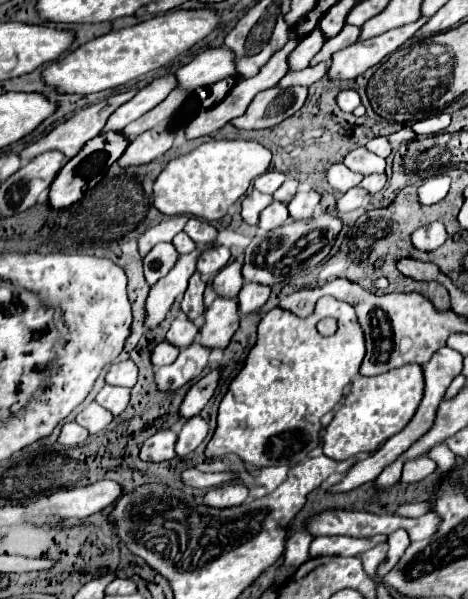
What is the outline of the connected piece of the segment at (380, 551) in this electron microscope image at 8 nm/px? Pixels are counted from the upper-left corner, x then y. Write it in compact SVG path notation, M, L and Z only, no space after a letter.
M378 544L376 548L372 548L372 550L366 550L364 554L360 554L360 556L358 556L358 558L362 560L362 564L364 564L364 570L366 570L366 574L368 574L372 580L376 580L378 564L386 560L386 552L388 552L388 544Z

